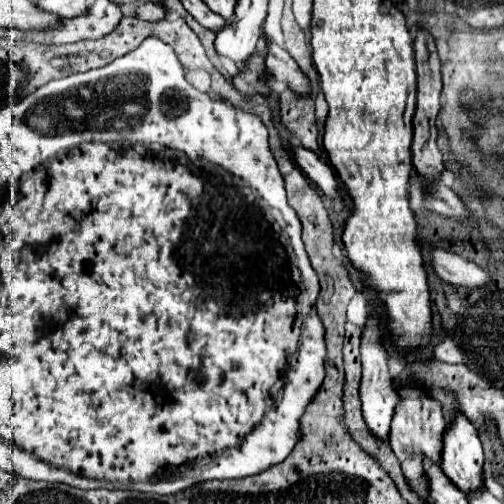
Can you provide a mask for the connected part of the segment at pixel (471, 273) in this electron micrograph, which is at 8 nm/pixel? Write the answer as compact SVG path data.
M432 247L430 251L430 267L436 275L452 287L466 287L466 289L486 289L490 287L488 273L472 261L462 259L456 253L446 249Z

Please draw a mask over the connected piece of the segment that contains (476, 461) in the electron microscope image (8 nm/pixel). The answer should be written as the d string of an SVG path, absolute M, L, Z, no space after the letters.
M458 413L454 423L448 425L442 435L442 471L450 477L450 481L460 487L464 493L476 491L484 485L484 453L476 433L476 427L466 419L466 415Z

